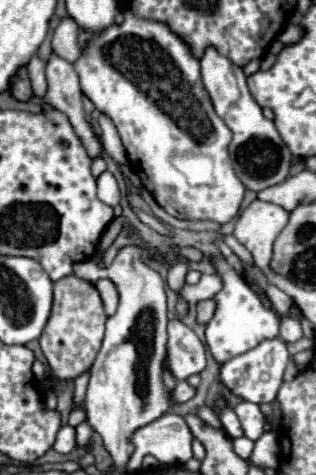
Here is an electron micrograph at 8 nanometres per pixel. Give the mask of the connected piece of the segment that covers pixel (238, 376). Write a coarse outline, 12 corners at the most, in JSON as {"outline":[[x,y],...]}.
{"outline":[[264,340],[228,360],[220,380],[232,394],[272,402],[290,352]]}

